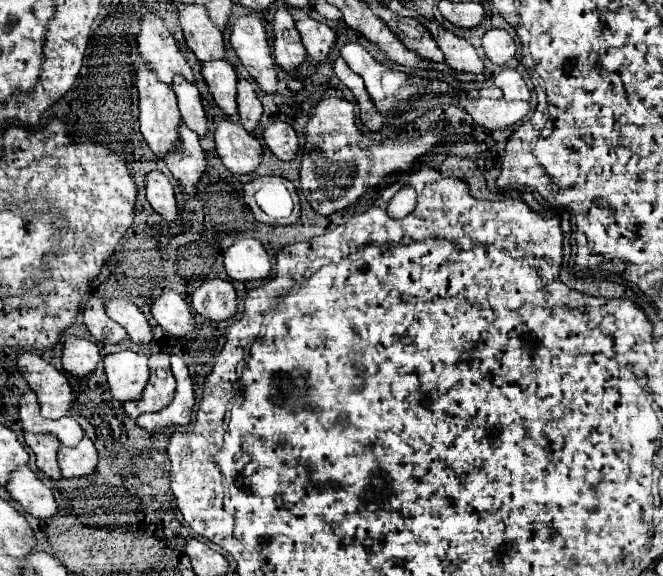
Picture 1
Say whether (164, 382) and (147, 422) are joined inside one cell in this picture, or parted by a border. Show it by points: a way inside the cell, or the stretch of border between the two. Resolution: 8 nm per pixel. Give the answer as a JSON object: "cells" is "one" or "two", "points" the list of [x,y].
{"cells":"two","points":[[135,421],[141,415],[160,412],[160,410],[163,410],[172,403],[176,393],[177,382],[172,374],[169,358]]}

